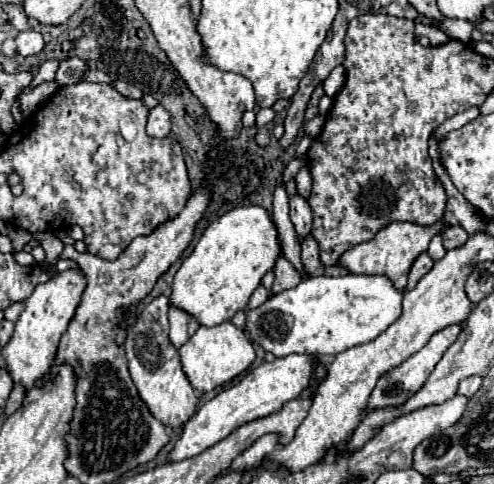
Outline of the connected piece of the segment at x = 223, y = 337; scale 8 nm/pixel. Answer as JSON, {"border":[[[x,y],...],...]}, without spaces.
{"border":[[[226,320],[218,326],[212,326],[212,328],[200,326],[196,330],[196,334],[180,348],[182,368],[184,368],[190,384],[198,392],[210,392],[216,386],[230,382],[232,378],[242,374],[254,362],[254,358],[256,358],[256,354],[254,354],[252,342],[246,338],[244,330],[236,328],[230,320]]]}

